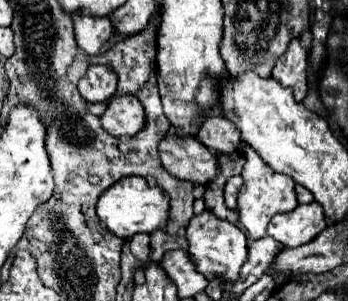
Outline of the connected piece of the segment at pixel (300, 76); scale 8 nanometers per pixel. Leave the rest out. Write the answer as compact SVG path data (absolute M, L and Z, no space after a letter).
M293 38L287 46L287 52L275 62L273 78L283 86L293 88L297 102L301 102L307 96L307 52L299 46L299 38Z

